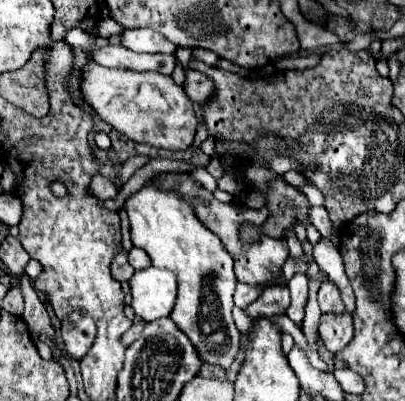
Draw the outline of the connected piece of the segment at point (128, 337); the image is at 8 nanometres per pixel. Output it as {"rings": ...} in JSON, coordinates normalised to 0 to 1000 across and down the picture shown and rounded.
{"rings":[[[341,803],[341,808],[331,808],[316,828],[306,828],[306,833],[301,833],[301,848],[296,848],[296,853],[301,853],[301,858],[311,858],[311,863],[321,863],[321,858],[346,838],[346,828],[351,828],[351,818],[356,818],[356,813],[360,813],[360,803]]]}

